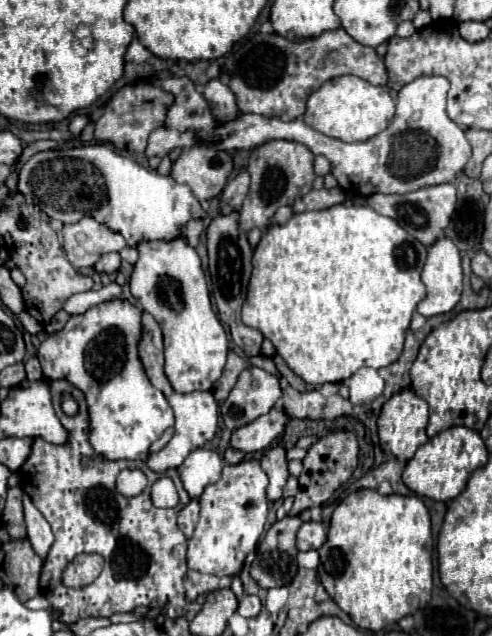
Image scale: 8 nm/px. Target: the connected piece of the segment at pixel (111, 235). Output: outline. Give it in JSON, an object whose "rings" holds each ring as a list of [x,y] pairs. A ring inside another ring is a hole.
{"rings":[[[92,216],[64,226],[64,252],[74,268],[90,268],[106,252],[120,252],[126,240],[120,232],[96,222]]]}

